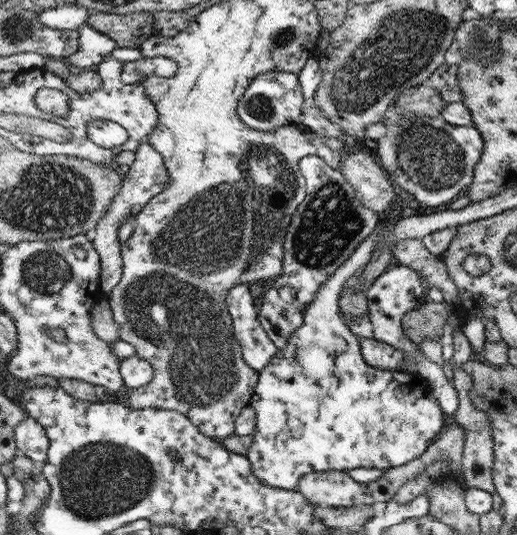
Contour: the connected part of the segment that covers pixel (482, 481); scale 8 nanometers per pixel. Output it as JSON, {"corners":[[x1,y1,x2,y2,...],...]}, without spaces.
{"corners":[[454,371,453,385,459,395,459,408,453,415,453,419,462,425,467,431,465,445,463,448,463,460,459,469,465,478,467,487,474,487,490,492,496,491,492,479,492,464,494,461,494,440,492,440,491,418,480,409,476,409,475,405,468,395,468,387,471,385,470,377,464,372]]}

